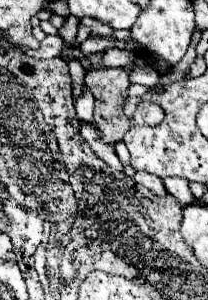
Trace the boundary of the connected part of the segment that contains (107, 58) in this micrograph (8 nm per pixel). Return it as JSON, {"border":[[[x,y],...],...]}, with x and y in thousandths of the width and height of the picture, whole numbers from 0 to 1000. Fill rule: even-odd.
{"border":[[[510,163],[490,177],[490,217],[500,223],[625,223],[644,210],[654,183],[606,163]]]}

